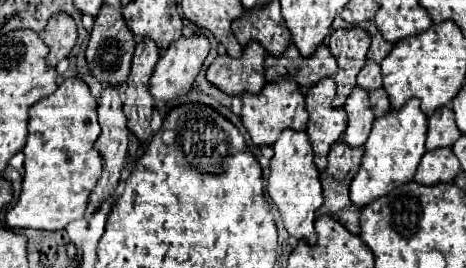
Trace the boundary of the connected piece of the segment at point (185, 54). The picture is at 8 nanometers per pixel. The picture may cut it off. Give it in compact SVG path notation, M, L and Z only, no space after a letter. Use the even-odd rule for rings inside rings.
M205 34L181 36L171 42L151 74L151 94L155 100L173 100L185 94L199 74L205 56L209 54L209 40Z

